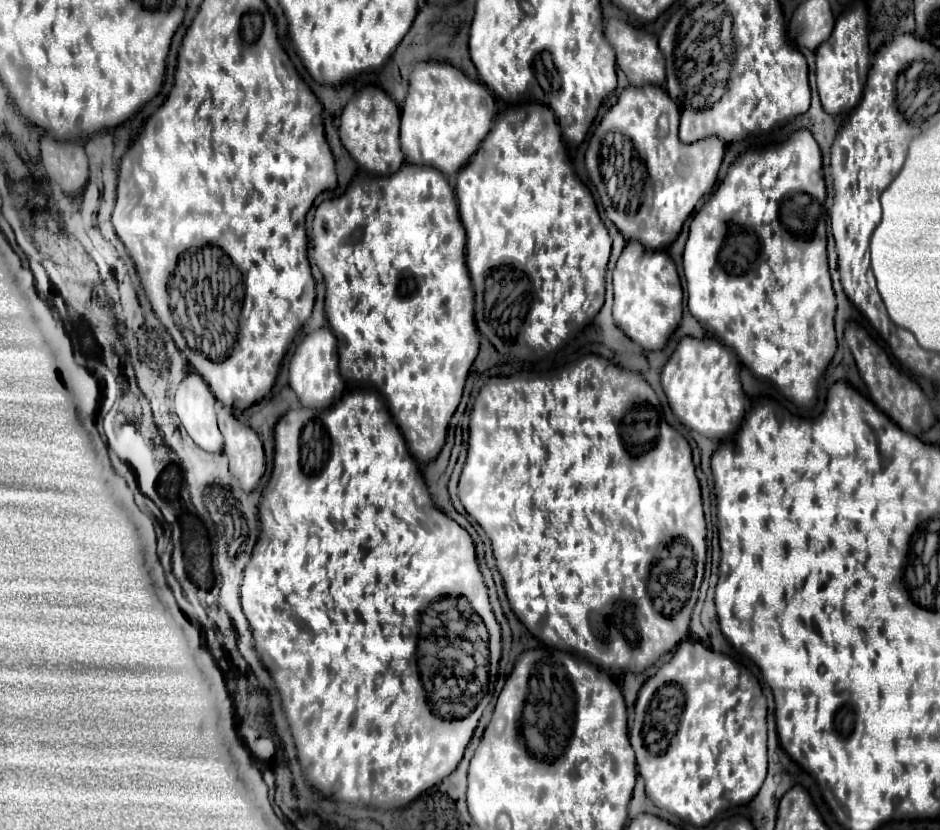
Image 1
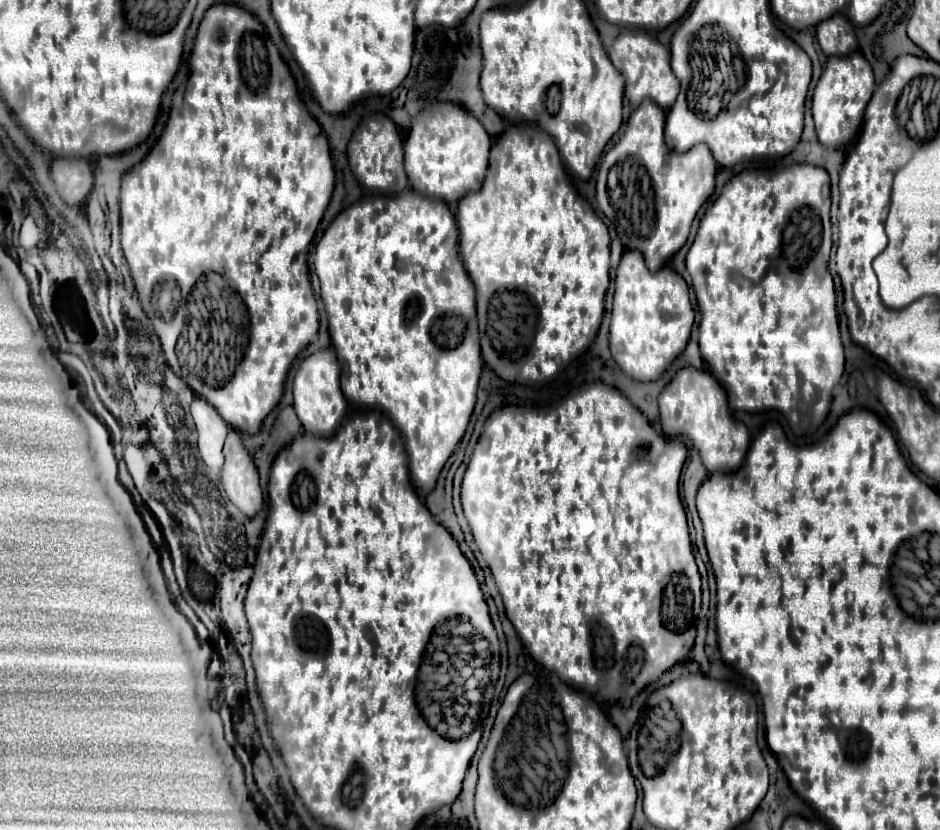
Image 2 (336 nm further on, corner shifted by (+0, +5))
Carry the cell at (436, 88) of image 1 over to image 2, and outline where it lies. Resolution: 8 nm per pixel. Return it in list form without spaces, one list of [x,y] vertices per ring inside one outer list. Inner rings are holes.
[[[438,101],[422,109],[410,127],[404,143],[406,175],[412,189],[426,197],[438,197],[446,203],[456,203],[468,191],[478,191],[488,167],[488,151],[492,137],[484,125],[462,105]]]

